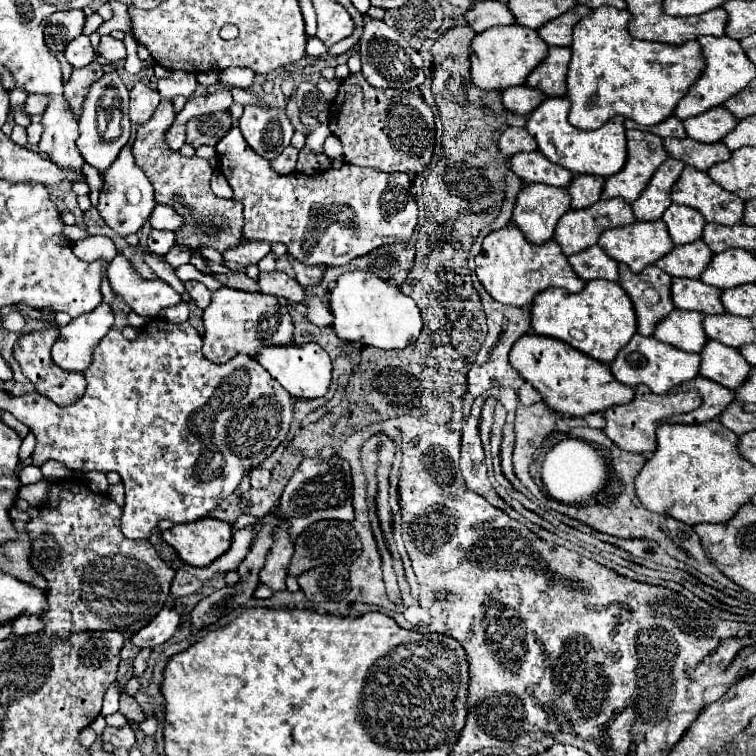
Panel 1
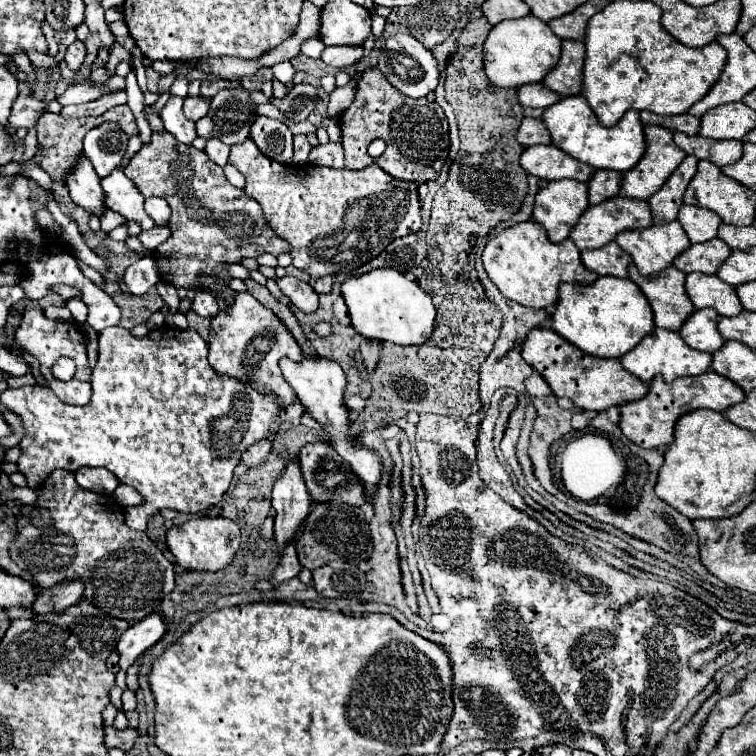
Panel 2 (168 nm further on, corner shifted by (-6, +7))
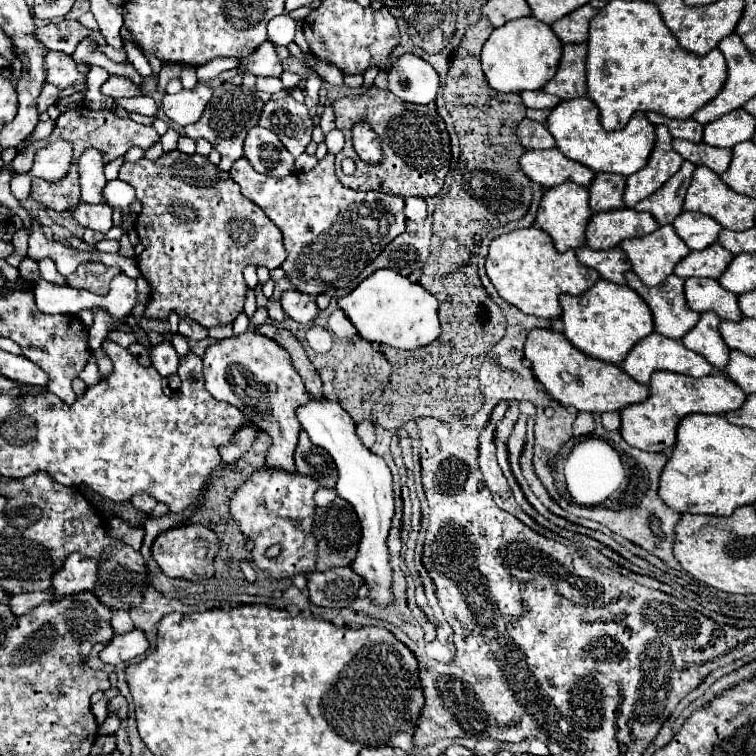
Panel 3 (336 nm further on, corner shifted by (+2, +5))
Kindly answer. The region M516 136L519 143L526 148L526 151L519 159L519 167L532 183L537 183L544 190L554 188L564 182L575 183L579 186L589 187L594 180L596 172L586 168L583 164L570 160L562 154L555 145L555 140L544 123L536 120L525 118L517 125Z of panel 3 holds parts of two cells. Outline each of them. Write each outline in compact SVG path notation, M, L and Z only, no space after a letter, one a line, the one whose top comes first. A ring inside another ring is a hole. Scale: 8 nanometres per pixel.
M525 118L517 125L516 136L519 143L530 149L554 148L555 140L544 123Z
M556 147L526 150L521 159L519 159L519 167L532 180L532 183L539 184L544 190L554 188L568 181L579 186L589 187L596 174L596 172L586 168L583 164L566 158Z

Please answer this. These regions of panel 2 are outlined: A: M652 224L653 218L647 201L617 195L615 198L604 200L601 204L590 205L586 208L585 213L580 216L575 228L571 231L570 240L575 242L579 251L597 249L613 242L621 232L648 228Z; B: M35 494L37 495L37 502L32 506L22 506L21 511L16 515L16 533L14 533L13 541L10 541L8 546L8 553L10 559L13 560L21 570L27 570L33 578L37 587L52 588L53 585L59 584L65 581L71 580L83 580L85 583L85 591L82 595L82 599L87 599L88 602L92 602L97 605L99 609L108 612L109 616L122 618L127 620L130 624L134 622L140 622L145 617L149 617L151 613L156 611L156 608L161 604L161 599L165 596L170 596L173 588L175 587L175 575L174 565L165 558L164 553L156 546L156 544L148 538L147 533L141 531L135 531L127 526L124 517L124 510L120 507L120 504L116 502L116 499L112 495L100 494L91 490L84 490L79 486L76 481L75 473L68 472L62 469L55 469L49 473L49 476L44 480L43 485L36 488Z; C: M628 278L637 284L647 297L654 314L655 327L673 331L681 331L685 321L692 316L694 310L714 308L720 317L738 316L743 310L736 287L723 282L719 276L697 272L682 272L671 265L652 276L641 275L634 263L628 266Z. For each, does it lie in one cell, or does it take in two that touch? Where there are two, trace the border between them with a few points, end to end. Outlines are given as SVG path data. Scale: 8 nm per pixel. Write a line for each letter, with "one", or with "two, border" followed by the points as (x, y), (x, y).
A: one
B: one
C: two, border (687, 274), (684, 287), (695, 309)

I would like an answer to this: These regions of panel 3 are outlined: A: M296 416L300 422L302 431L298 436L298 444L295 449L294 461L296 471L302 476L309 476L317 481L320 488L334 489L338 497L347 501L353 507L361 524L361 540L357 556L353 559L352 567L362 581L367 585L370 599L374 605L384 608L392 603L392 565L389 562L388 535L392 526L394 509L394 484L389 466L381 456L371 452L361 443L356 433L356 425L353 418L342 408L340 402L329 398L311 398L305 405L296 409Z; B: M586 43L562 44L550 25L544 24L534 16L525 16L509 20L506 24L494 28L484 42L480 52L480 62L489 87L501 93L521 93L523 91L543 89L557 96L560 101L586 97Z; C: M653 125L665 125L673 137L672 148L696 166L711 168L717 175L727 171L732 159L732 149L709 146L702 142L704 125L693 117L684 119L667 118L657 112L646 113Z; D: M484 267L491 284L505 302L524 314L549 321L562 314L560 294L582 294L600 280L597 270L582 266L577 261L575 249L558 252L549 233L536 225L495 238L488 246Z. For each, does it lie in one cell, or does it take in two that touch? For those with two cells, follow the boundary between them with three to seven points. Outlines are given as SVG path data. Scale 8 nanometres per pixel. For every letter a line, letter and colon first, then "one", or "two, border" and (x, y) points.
A: two, border (302, 431), (333, 460), (337, 472), (334, 489)
B: two, border (562, 44), (556, 70), (543, 88)
C: two, border (674, 139), (681, 138), (701, 142)
D: one

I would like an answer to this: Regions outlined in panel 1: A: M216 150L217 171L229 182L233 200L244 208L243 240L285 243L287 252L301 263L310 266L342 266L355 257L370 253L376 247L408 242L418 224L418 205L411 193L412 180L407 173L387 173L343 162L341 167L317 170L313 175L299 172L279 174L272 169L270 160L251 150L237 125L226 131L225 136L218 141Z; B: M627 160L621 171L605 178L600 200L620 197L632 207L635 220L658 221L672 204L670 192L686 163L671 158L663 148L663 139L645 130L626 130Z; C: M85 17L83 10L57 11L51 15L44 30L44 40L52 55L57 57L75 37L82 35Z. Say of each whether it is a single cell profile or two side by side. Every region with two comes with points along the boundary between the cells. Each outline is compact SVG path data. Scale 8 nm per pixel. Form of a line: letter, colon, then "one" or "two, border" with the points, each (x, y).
A: one
B: two, border (669, 157), (652, 173), (638, 196), (630, 204)
C: one

